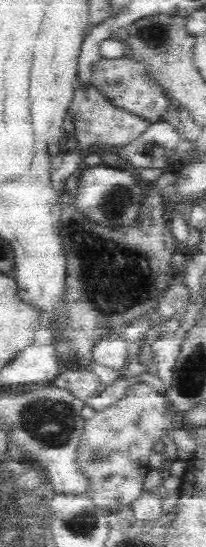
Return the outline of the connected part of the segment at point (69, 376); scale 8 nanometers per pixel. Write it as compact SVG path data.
M79 367L63 369L53 382L47 384L71 392L82 402L90 397L97 397L106 387L93 374L92 370Z

